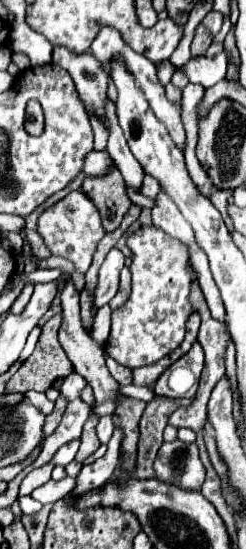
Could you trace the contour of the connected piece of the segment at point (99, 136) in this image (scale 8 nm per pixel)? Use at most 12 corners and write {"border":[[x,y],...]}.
{"border":[[94,115],[89,116],[94,131],[94,150],[106,149],[108,131]]}

